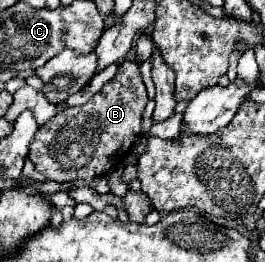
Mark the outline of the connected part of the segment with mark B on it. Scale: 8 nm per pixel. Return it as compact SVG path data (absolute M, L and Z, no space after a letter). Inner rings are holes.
M123 60L119 74L107 82L89 102L83 106L73 106L61 110L51 118L39 134L35 134L27 158L35 168L49 180L91 180L105 176L115 170L131 152L135 140L139 138L141 116L147 104L145 84L139 72L139 64L133 60Z

